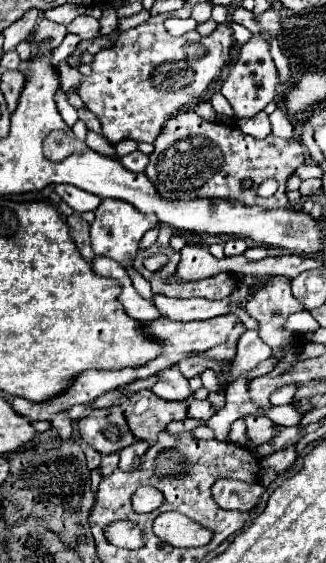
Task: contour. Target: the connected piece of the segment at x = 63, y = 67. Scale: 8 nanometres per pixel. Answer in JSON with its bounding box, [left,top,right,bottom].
[56,59,83,92]

